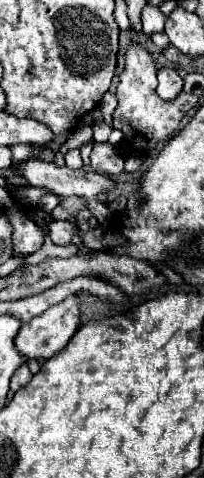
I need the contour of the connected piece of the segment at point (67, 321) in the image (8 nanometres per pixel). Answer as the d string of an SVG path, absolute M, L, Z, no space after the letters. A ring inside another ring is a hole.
M68 296L54 308L24 324L16 338L16 350L26 360L48 360L66 348L78 328L78 298Z

